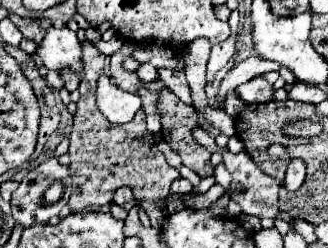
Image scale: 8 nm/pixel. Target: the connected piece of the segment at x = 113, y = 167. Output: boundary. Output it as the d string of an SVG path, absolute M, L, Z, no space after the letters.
M82 41L82 81L80 81L80 99L74 113L74 125L70 133L70 177L72 177L72 195L68 207L72 211L82 211L90 205L106 205L112 201L118 187L130 187L136 199L144 199L144 209L152 221L152 227L160 229L164 221L162 207L156 205L158 199L168 195L168 189L180 173L170 167L164 155L156 149L154 137L146 128L145 113L140 110L132 121L126 124L110 123L94 105L94 87L96 77L104 67L104 55L90 43Z

